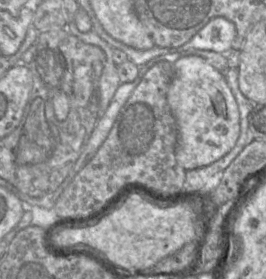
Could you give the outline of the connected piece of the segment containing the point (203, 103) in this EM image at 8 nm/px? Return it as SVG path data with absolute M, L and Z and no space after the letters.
M192 55L173 63L174 76L167 91L167 101L178 129L175 157L186 171L208 166L232 150L240 134L240 113L224 75L204 58Z

